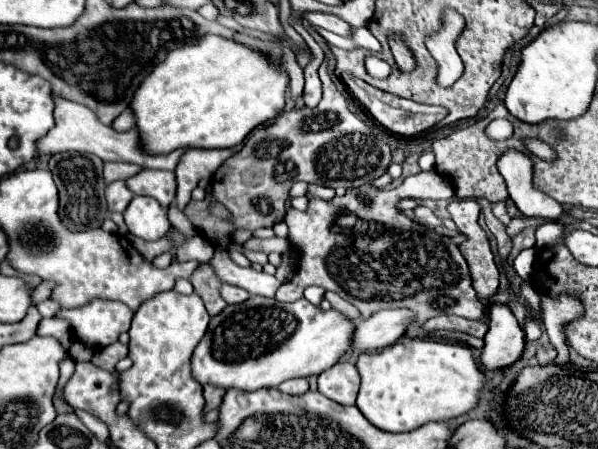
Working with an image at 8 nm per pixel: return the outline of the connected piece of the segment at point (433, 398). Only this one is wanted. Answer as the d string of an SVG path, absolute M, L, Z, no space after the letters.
M409 339L357 359L361 387L359 411L379 429L389 433L413 431L429 421L447 421L469 413L481 401L487 375L465 343L443 343L433 339Z

